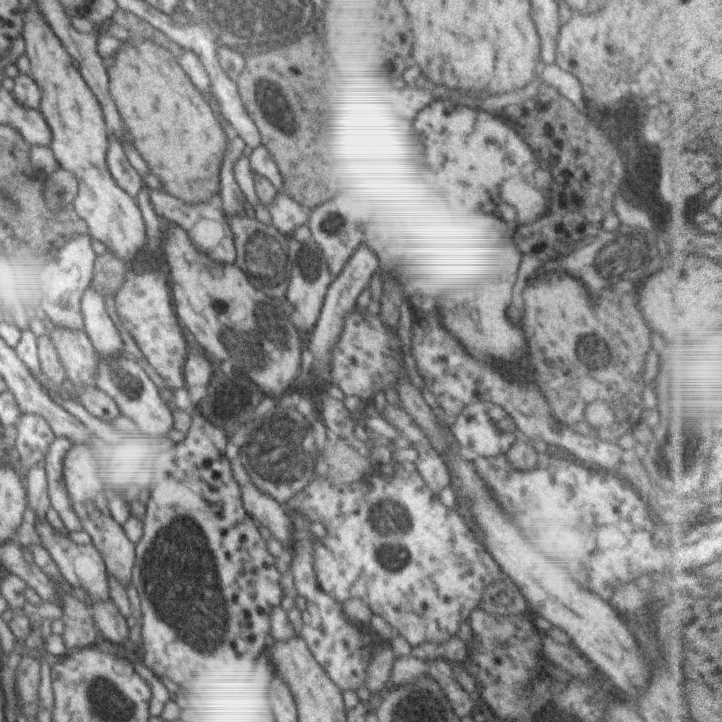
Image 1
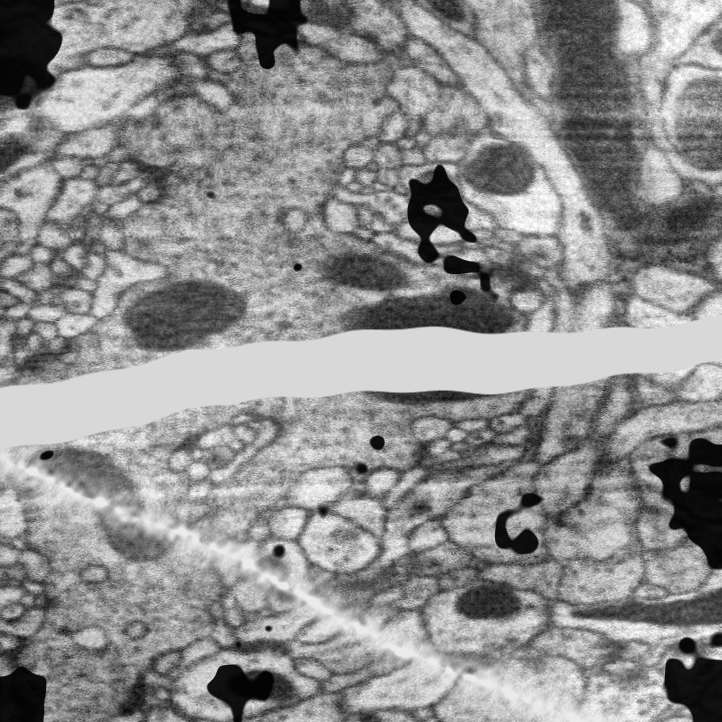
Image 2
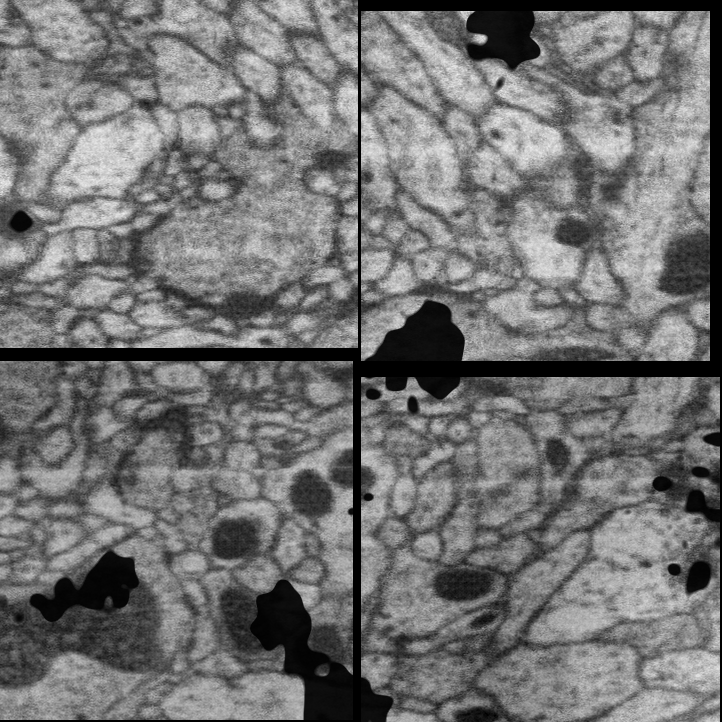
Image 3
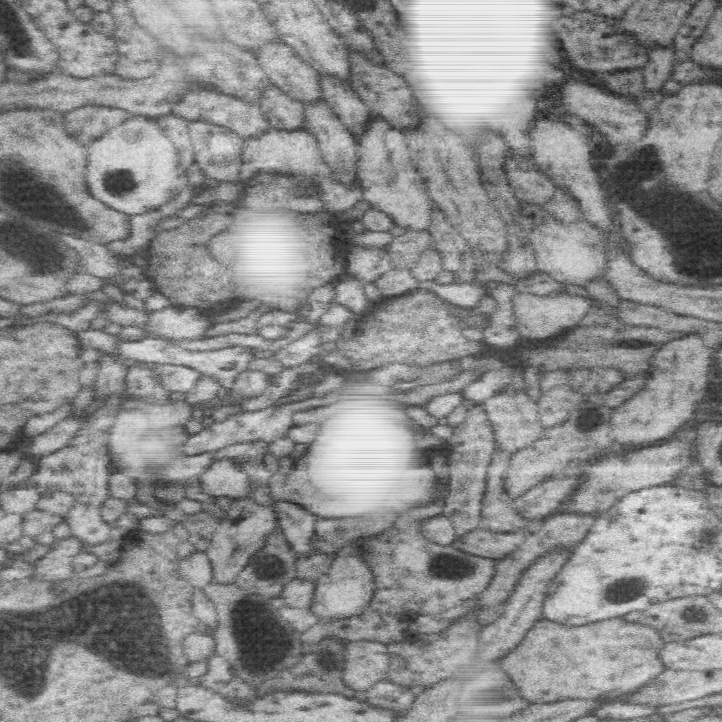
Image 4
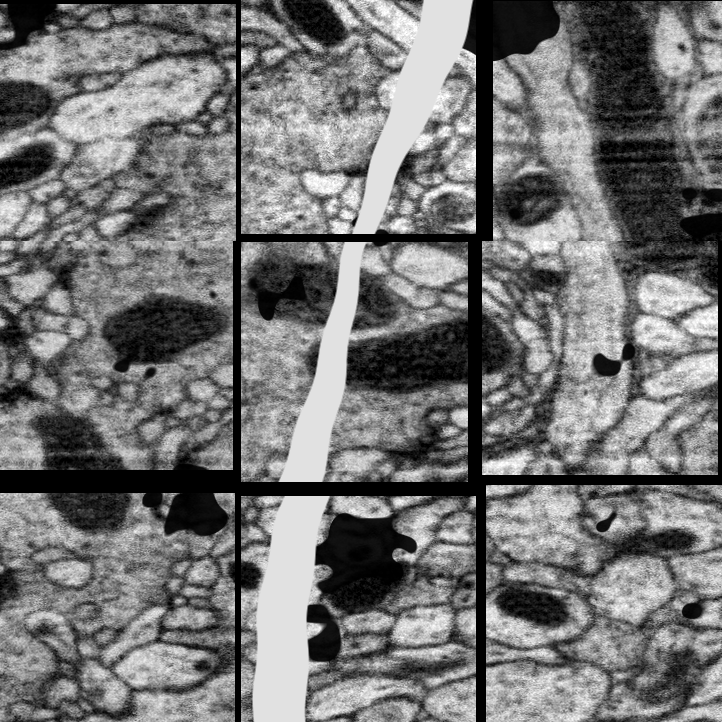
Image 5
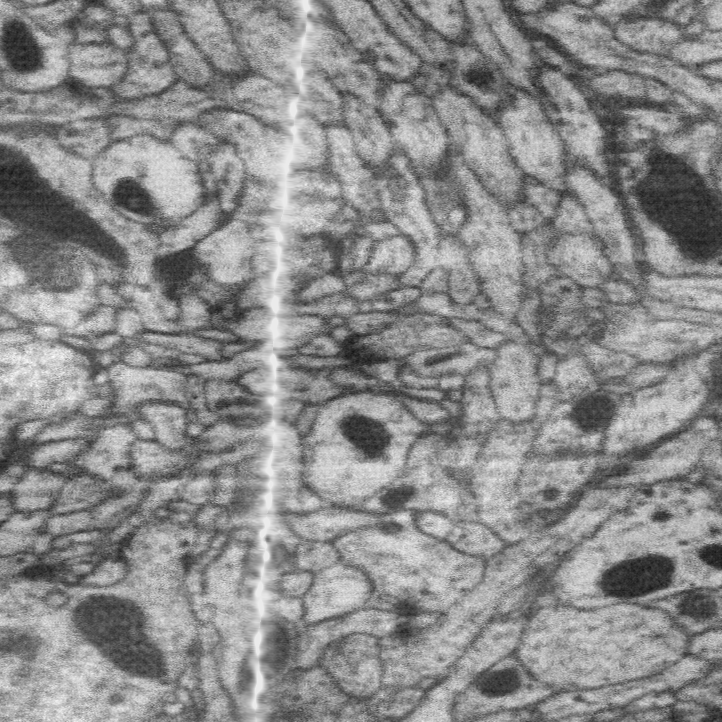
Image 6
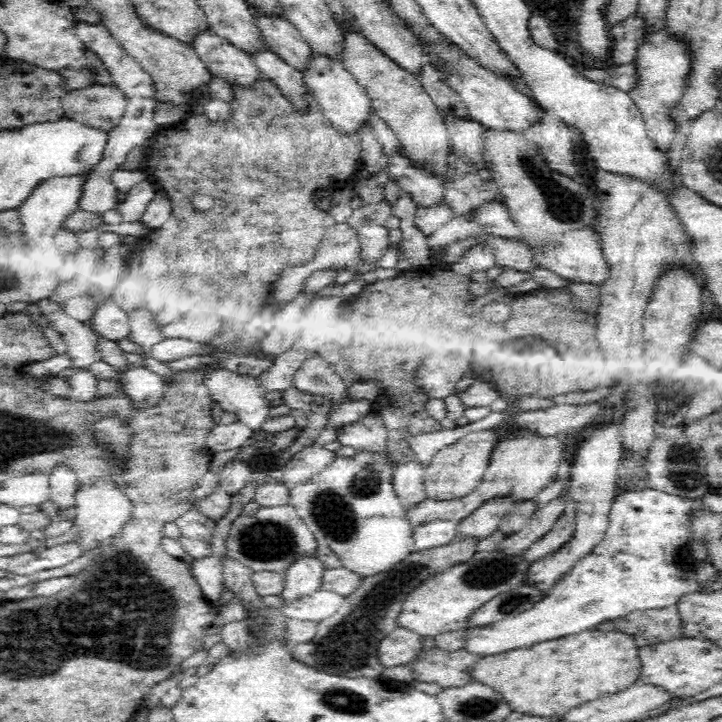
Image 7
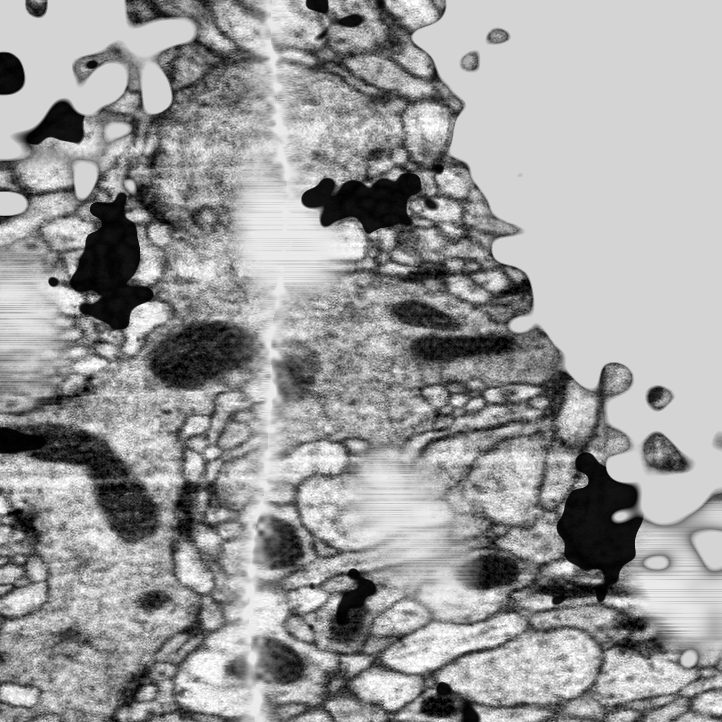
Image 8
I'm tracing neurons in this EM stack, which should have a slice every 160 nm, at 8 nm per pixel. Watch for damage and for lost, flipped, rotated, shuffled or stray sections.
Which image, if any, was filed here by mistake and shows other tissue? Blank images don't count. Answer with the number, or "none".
1

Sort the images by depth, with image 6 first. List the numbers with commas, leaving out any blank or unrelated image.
6, 4, 3, 7, 8, 2, 5

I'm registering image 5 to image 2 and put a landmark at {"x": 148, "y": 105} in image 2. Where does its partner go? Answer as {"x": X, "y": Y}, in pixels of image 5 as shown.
{"x": 140, "y": 134}

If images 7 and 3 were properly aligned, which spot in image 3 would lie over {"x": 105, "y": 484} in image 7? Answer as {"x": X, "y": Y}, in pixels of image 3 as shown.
{"x": 86, "y": 480}

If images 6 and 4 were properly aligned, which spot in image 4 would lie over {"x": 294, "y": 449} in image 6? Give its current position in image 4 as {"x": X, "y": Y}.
{"x": 295, "y": 456}

